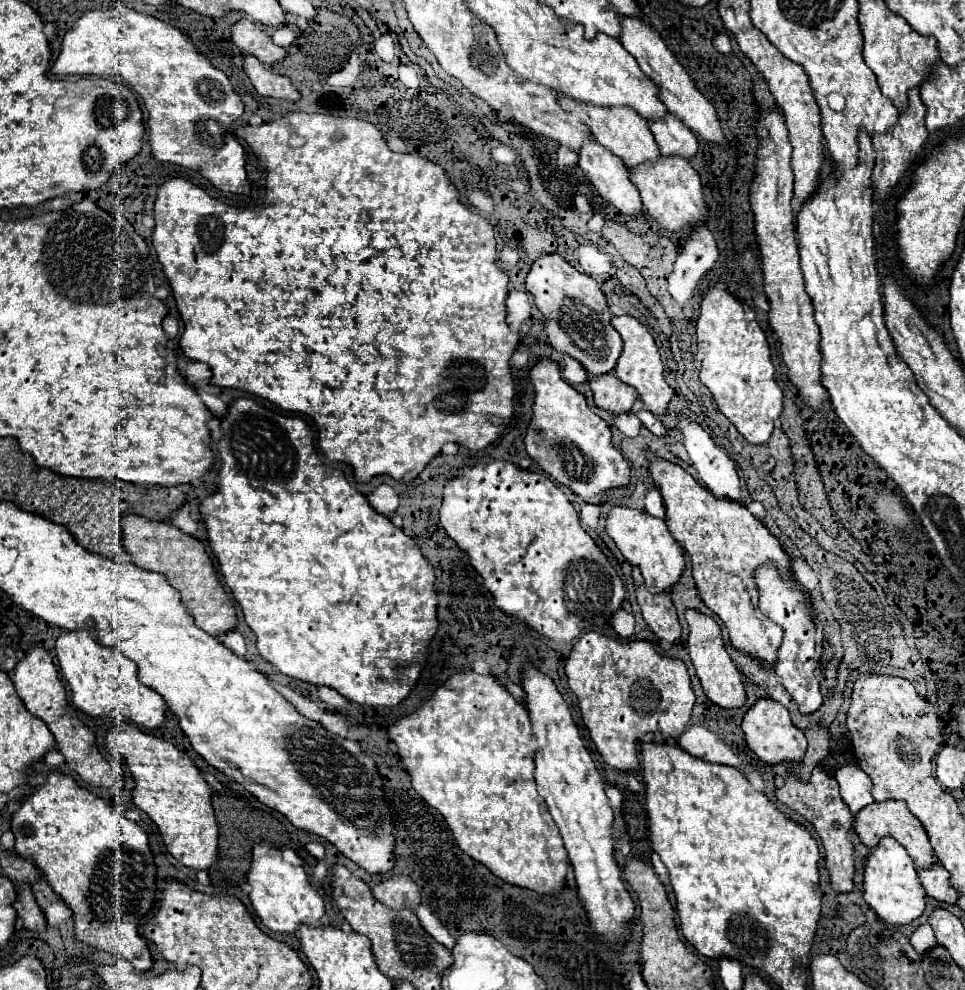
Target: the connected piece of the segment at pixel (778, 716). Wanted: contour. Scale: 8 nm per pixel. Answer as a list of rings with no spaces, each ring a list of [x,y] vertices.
[[[759,699],[745,715],[743,725],[741,725],[743,733],[745,733],[745,741],[749,745],[749,749],[767,765],[777,765],[783,761],[793,761],[793,763],[801,763],[805,749],[807,749],[807,739],[803,735],[803,731],[799,731],[789,717],[789,711],[779,705],[773,699]]]

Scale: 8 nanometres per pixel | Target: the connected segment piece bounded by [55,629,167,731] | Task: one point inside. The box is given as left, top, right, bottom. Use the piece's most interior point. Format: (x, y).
(104, 683)

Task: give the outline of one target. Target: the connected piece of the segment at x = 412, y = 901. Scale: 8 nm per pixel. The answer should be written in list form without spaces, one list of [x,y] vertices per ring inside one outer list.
[[[395,875],[391,879],[377,883],[373,887],[373,895],[375,899],[379,899],[379,903],[383,903],[385,907],[391,907],[393,911],[397,909],[401,911],[403,907],[407,907],[409,911],[415,913],[417,907],[421,905],[417,885],[405,875]]]

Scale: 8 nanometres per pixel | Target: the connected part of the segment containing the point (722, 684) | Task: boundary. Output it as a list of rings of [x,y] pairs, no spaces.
[[[687,611],[685,617],[687,617],[687,623],[689,623],[687,651],[689,651],[691,663],[695,667],[695,673],[701,679],[701,687],[703,687],[705,695],[717,707],[723,707],[723,709],[737,709],[737,707],[741,707],[745,703],[745,699],[747,699],[745,689],[743,689],[743,679],[741,679],[743,675],[735,667],[735,663],[731,661],[731,657],[725,651],[725,643],[723,643],[719,625],[711,617],[707,617],[707,615],[699,613],[699,611]]]

